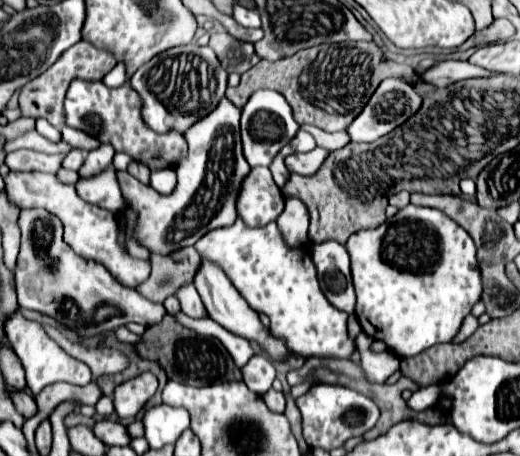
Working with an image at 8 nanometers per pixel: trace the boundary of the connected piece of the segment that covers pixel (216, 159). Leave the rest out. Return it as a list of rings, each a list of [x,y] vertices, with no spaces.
[[[223,98],[207,118],[185,132],[187,154],[175,166],[177,186],[167,196],[135,180],[129,172],[117,172],[127,204],[133,210],[139,210],[139,230],[135,230],[135,238],[139,238],[143,246],[149,246],[151,252],[171,254],[193,246],[207,232],[231,226],[239,218],[237,198],[243,180],[251,172],[251,166],[241,152],[239,116],[241,110]]]

